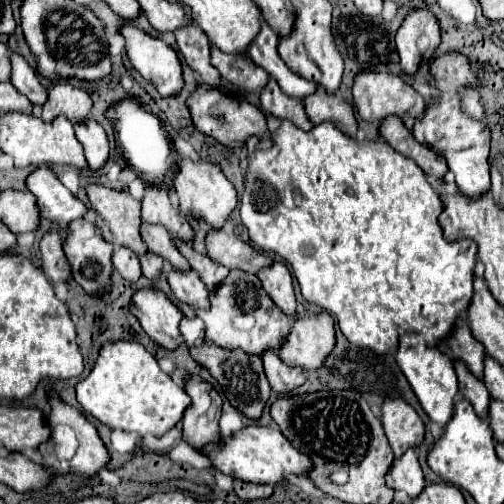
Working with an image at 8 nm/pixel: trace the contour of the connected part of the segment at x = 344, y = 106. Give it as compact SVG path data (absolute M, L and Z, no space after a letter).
M318 87L314 95L304 99L304 109L306 109L308 119L314 125L328 121L336 125L344 135L356 137L358 121L356 121L352 105L346 103L344 99L338 99L336 95L328 95L322 87Z

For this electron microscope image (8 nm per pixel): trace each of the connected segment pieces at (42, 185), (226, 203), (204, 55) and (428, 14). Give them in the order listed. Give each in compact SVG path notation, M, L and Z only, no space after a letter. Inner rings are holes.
M40 167L26 179L28 191L36 195L40 215L48 221L54 221L68 229L68 225L76 219L82 219L86 215L86 205L76 199L62 181L48 169Z
M178 159L178 173L174 177L174 187L180 199L180 211L188 217L200 217L204 219L210 229L214 227L216 231L222 229L226 225L226 221L230 219L232 211L238 205L238 195L234 185L222 175L220 167L214 163L192 163L188 159Z
M182 27L182 31L176 31L176 41L178 49L186 57L186 63L200 75L200 83L220 89L222 87L222 77L218 69L212 65L212 55L210 55L210 41L202 29L194 27Z
M430 9L412 11L396 33L396 51L406 75L414 75L422 63L430 61L440 45L440 27Z

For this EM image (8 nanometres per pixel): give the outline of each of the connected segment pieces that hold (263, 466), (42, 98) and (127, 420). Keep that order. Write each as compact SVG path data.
M244 427L240 433L230 437L228 443L220 443L214 447L206 447L202 451L204 455L210 457L212 465L246 483L256 483L256 485L276 485L286 481L286 475L298 475L298 477L308 477L310 471L314 469L312 459L308 455L302 455L298 449L292 447L292 443L280 433L278 427Z
M12 55L12 79L10 83L22 93L26 95L34 105L44 105L48 99L48 91L40 85L36 71L26 63L26 59L22 59L20 55Z
M130 341L106 343L92 373L76 385L78 403L86 413L110 429L162 437L170 431L190 407L190 397L158 365L158 361L140 345Z

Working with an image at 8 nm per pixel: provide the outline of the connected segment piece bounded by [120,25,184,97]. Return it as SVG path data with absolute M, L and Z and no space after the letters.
M124 25L120 33L126 39L126 53L134 69L150 81L162 97L178 95L184 87L178 53L134 25Z

